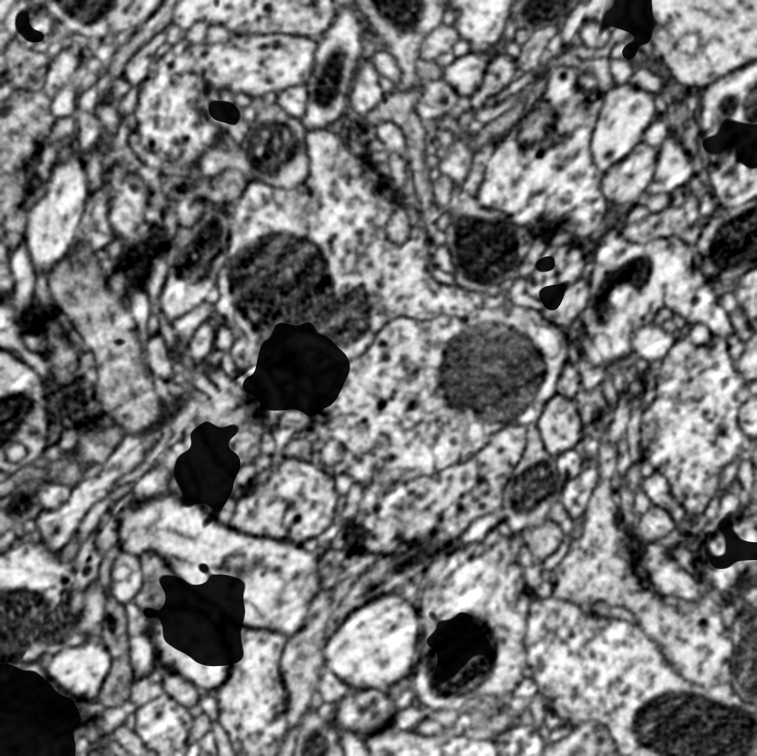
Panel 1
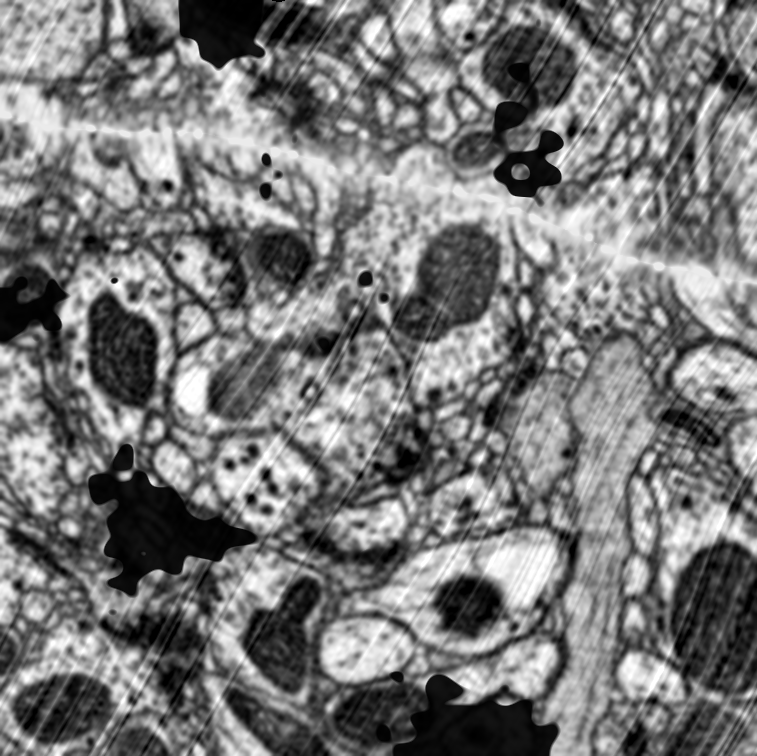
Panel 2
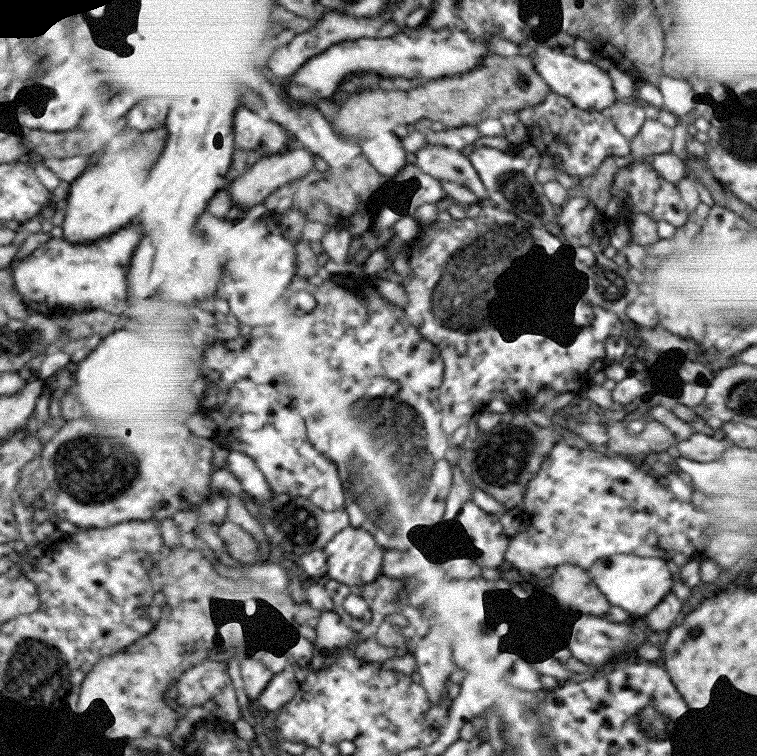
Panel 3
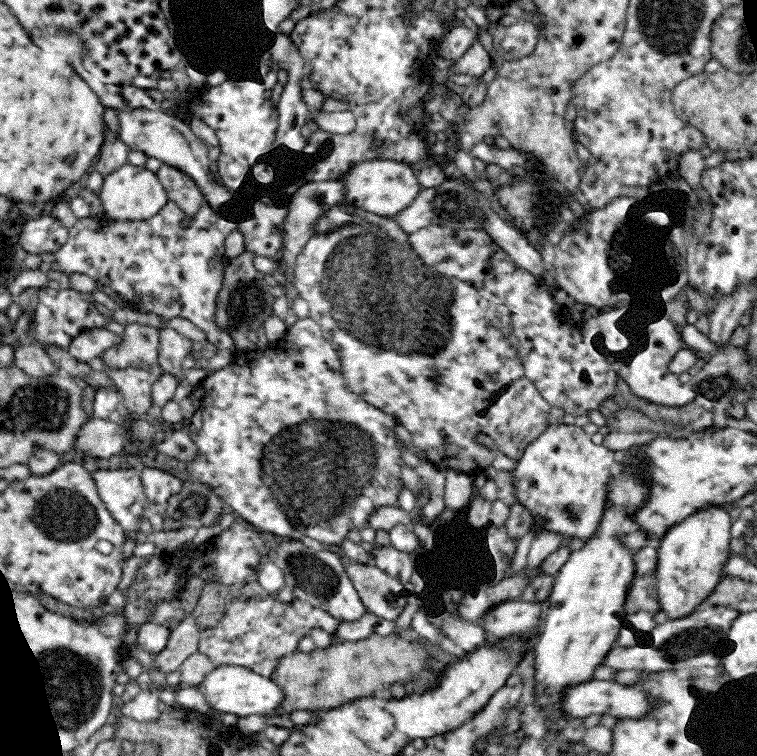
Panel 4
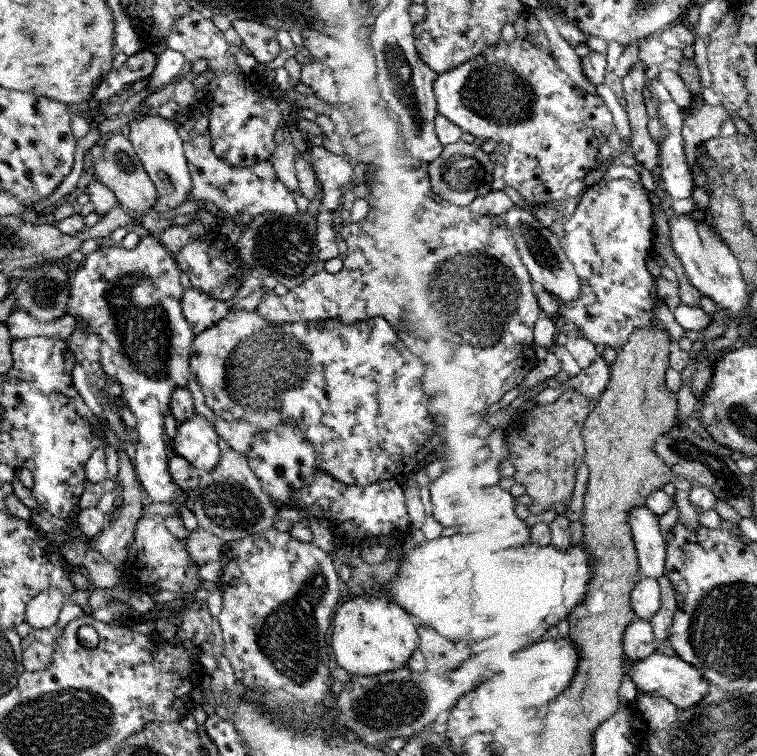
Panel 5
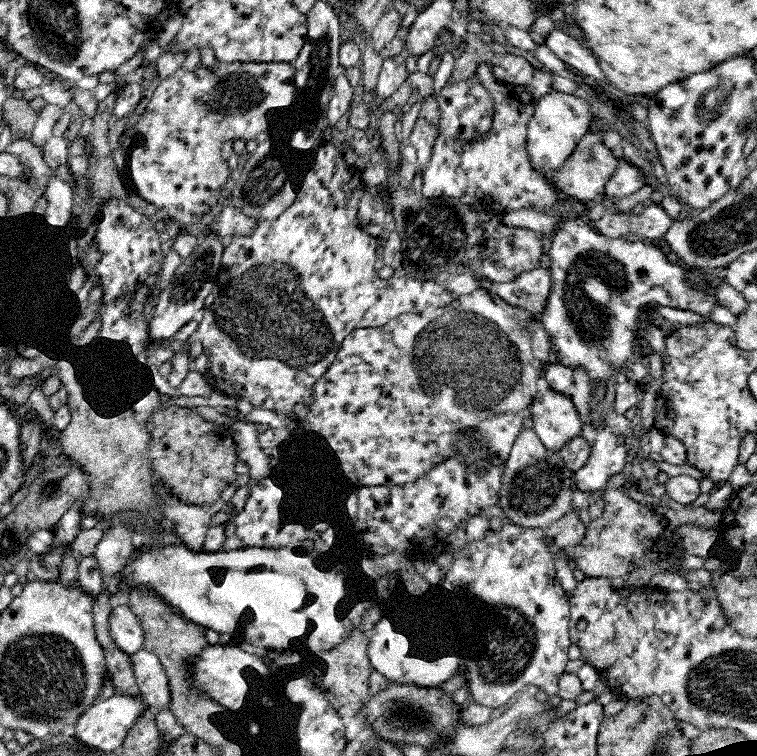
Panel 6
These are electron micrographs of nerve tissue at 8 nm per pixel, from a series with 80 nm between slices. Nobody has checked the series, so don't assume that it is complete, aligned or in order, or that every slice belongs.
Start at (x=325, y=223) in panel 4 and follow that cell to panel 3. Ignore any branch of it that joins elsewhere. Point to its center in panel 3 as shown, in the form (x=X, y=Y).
(x=395, y=563)

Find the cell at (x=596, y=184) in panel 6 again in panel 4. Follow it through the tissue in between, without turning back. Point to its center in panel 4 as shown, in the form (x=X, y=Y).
(x=179, y=187)

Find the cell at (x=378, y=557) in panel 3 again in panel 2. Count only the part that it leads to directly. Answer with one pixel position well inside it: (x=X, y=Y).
(x=173, y=466)

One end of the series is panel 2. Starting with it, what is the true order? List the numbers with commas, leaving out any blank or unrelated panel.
2, 5, 6, 1, 3, 4

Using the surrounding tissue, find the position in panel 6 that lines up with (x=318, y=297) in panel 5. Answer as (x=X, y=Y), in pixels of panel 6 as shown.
(x=404, y=297)

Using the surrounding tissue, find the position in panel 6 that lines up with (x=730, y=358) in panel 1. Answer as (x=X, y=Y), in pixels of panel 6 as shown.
(x=730, y=337)

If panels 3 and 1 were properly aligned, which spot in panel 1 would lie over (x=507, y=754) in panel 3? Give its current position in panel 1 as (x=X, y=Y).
(x=753, y=260)

